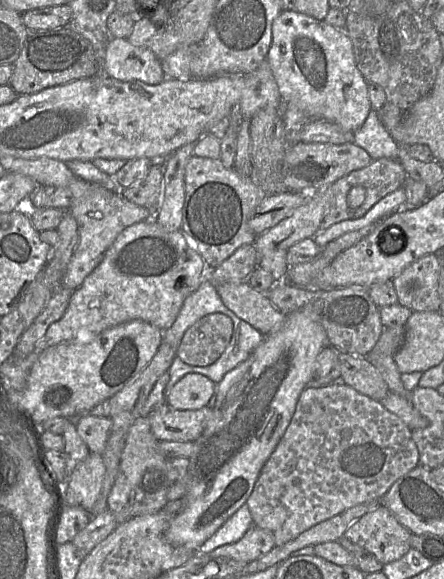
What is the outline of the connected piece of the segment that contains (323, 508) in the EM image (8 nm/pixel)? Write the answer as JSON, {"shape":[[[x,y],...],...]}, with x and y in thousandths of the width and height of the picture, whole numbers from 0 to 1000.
{"shape":[[[748,660],[741,665],[727,665],[718,670],[689,668],[671,687],[662,715],[640,751],[588,810],[586,820],[554,870],[570,895],[570,908],[610,917],[619,929],[619,941],[635,943],[712,905],[743,896],[791,876],[840,864],[856,864],[892,829],[941,803],[944,781],[928,756],[923,739],[894,717],[872,708],[856,693],[840,691],[770,660]]]}

